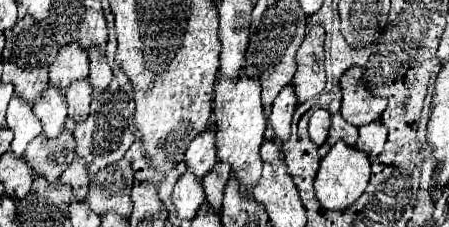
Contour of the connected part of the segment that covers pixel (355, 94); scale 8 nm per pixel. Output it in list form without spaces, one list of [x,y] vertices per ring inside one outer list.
[[[357,65],[349,67],[341,75],[341,91],[343,91],[341,115],[355,127],[379,119],[387,107],[387,99],[373,95],[363,83],[363,67]]]

